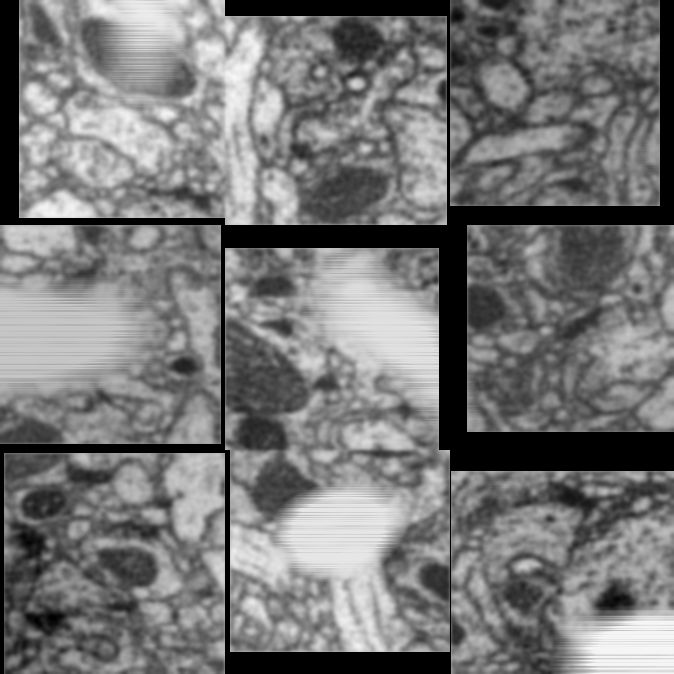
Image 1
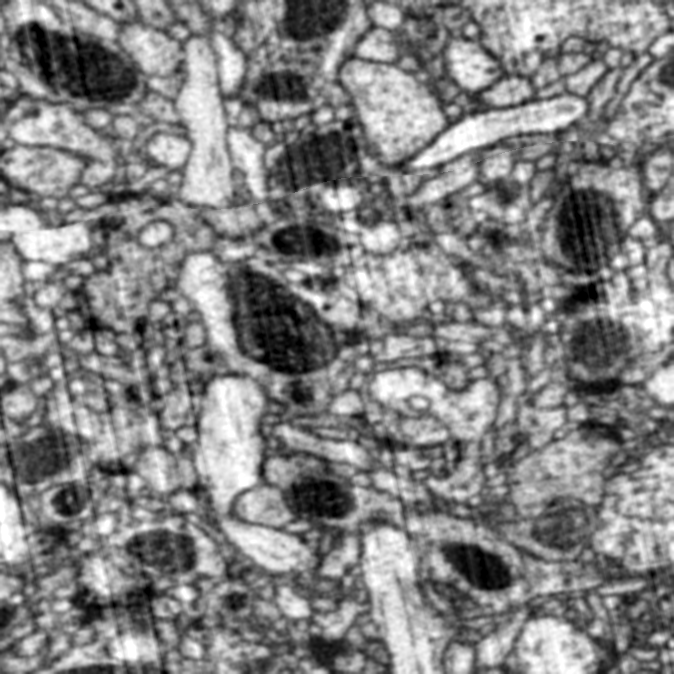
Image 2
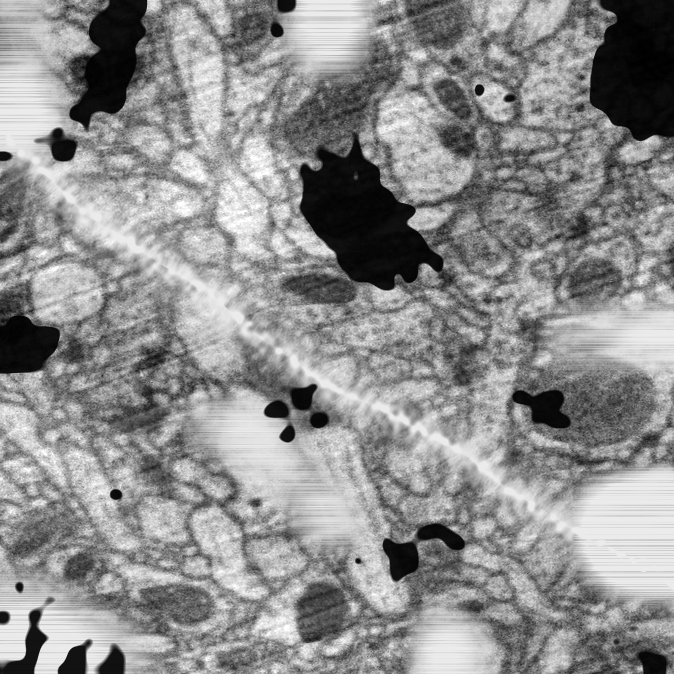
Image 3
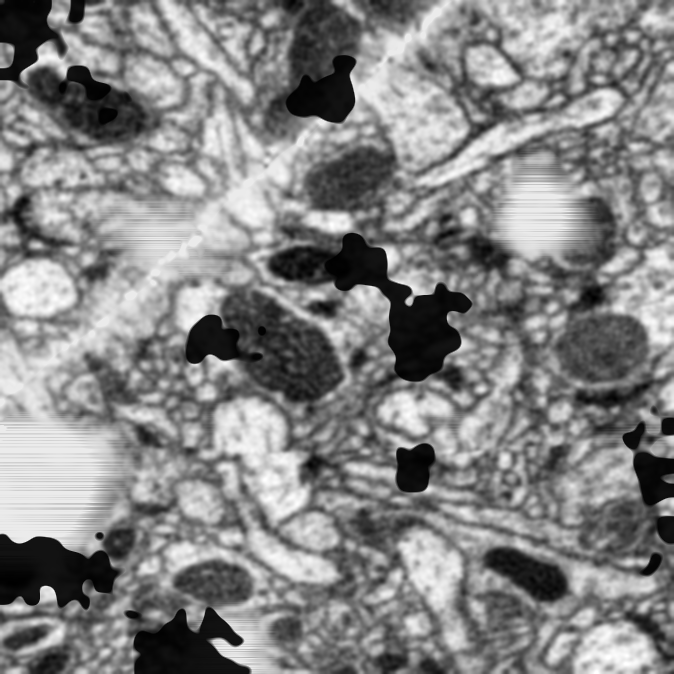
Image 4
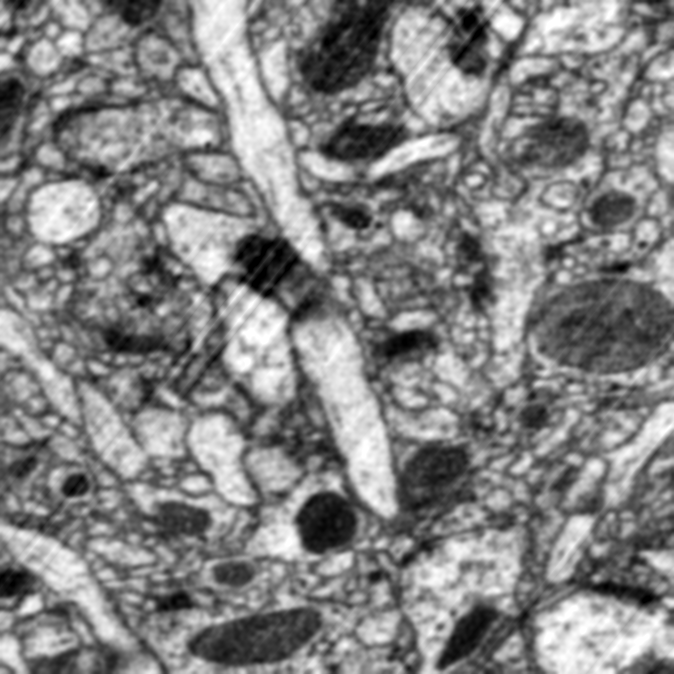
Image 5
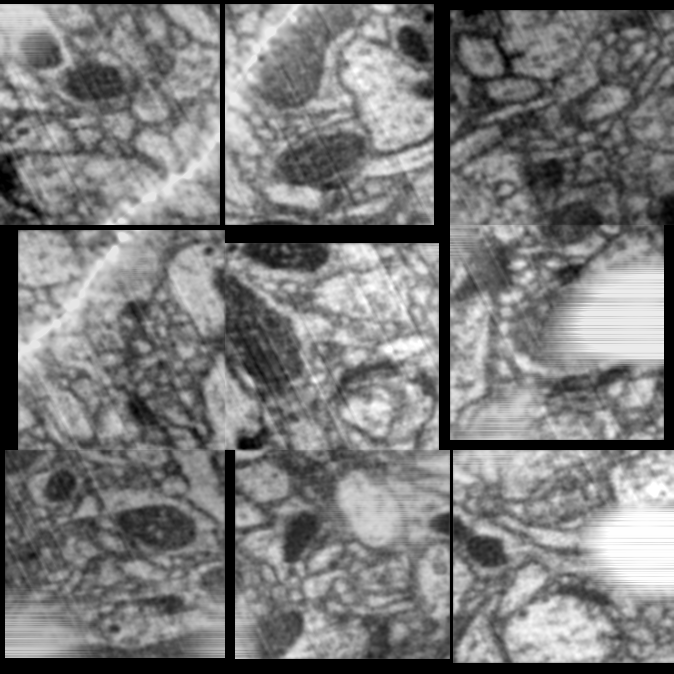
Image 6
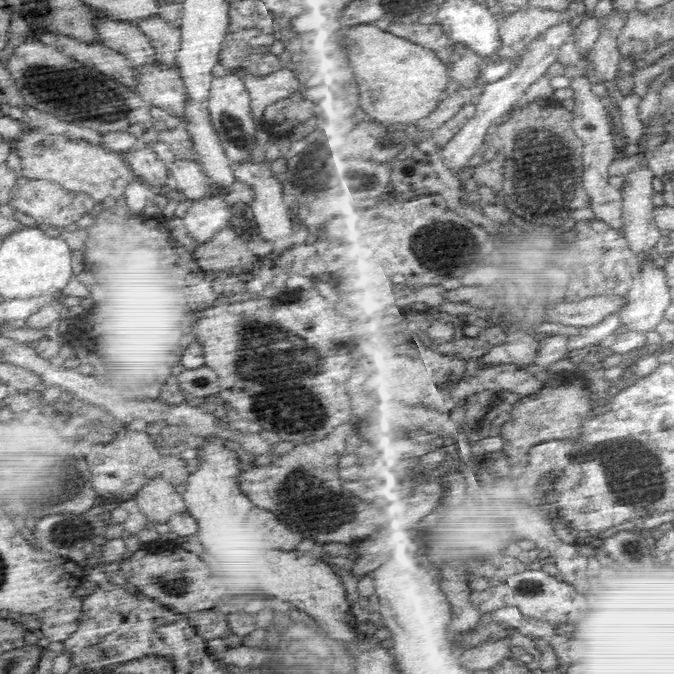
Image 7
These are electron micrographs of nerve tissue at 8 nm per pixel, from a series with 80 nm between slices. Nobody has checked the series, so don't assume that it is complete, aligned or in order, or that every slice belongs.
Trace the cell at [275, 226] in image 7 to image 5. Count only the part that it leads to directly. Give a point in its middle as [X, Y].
[274, 56]

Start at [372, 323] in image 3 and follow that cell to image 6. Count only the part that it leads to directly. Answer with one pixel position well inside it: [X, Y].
[383, 295]

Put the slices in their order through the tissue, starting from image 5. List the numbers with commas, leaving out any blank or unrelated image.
5, 3, 6, 4, 2, 1, 7

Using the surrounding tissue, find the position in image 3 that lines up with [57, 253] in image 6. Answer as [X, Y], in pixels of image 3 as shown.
[90, 286]

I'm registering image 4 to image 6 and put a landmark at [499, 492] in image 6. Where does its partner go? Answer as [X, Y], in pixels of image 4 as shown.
[556, 520]

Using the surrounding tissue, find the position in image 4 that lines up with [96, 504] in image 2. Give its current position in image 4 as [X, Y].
[143, 542]

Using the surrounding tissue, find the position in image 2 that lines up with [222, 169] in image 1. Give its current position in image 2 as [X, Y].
[171, 166]

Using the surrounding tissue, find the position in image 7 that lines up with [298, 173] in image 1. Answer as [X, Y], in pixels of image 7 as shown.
[271, 153]

